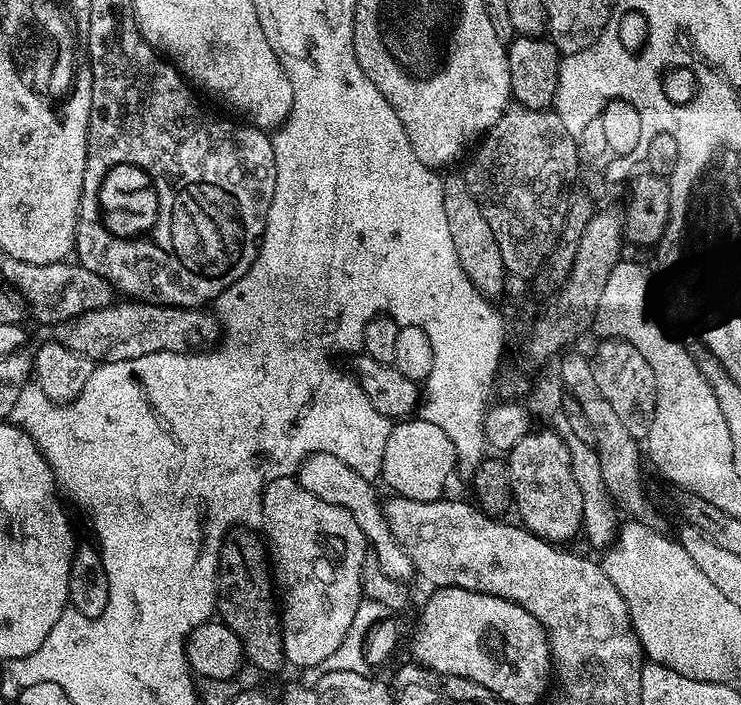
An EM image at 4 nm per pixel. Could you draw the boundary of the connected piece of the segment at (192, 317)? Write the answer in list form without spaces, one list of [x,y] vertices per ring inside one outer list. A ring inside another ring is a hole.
[[[113,302],[73,320],[51,325],[55,343],[90,358],[93,365],[126,362],[159,352],[204,350],[221,339],[220,321],[211,311],[200,308],[172,308],[168,304]]]

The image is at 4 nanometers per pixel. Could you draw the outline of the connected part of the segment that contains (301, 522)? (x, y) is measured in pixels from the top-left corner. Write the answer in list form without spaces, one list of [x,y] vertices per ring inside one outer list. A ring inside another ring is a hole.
[[[290,476],[278,478],[264,487],[260,523],[270,553],[275,583],[279,591],[280,588],[284,591],[280,629],[285,661],[293,664],[297,670],[318,668],[322,662],[326,662],[326,658],[330,658],[330,654],[334,654],[334,650],[338,650],[338,646],[342,646],[342,638],[346,638],[346,630],[350,630],[350,622],[354,622],[354,614],[358,614],[358,606],[364,596],[364,535],[362,530],[358,530],[358,522],[354,522],[354,518],[350,518],[342,506],[330,506],[330,502],[314,498],[314,494],[304,489],[299,479]]]

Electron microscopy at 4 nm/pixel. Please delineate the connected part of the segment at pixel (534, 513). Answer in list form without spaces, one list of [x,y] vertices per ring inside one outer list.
[[[529,430],[512,451],[507,453],[508,473],[512,487],[514,512],[517,512],[519,523],[533,532],[538,538],[555,546],[564,546],[567,540],[579,537],[582,532],[582,490],[578,490],[578,482],[574,482],[574,470],[570,466],[570,454],[566,450],[566,442],[555,430],[536,432]]]

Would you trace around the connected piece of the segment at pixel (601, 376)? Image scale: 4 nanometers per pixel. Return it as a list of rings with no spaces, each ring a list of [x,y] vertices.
[[[604,338],[599,343],[596,356],[591,357],[594,382],[598,382],[598,390],[602,390],[602,398],[610,402],[610,407],[613,408],[614,414],[618,414],[622,426],[630,430],[630,434],[636,441],[643,441],[648,435],[656,409],[654,370],[650,370],[650,362],[642,358],[640,351],[625,340]]]

